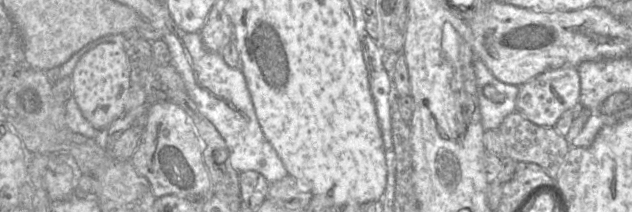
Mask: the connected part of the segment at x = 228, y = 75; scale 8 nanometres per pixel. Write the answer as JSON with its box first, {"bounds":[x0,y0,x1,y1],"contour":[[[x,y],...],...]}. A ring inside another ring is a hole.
{"bounds":[160,20,289,184],"contour":[[[174,20],[164,22],[160,30],[171,53],[171,64],[182,76],[188,95],[225,140],[232,167],[239,173],[259,172],[270,184],[289,176],[262,132],[241,69],[228,66],[220,52],[211,52],[205,48],[199,33],[184,31]]]}

